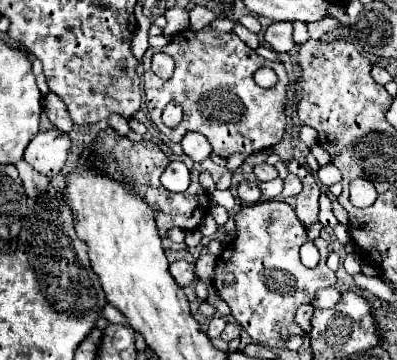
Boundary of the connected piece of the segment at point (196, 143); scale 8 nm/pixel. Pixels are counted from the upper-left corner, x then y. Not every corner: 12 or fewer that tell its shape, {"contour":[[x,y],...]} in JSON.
{"contour":[[187,132],[181,148],[195,162],[211,154],[209,140]]}

